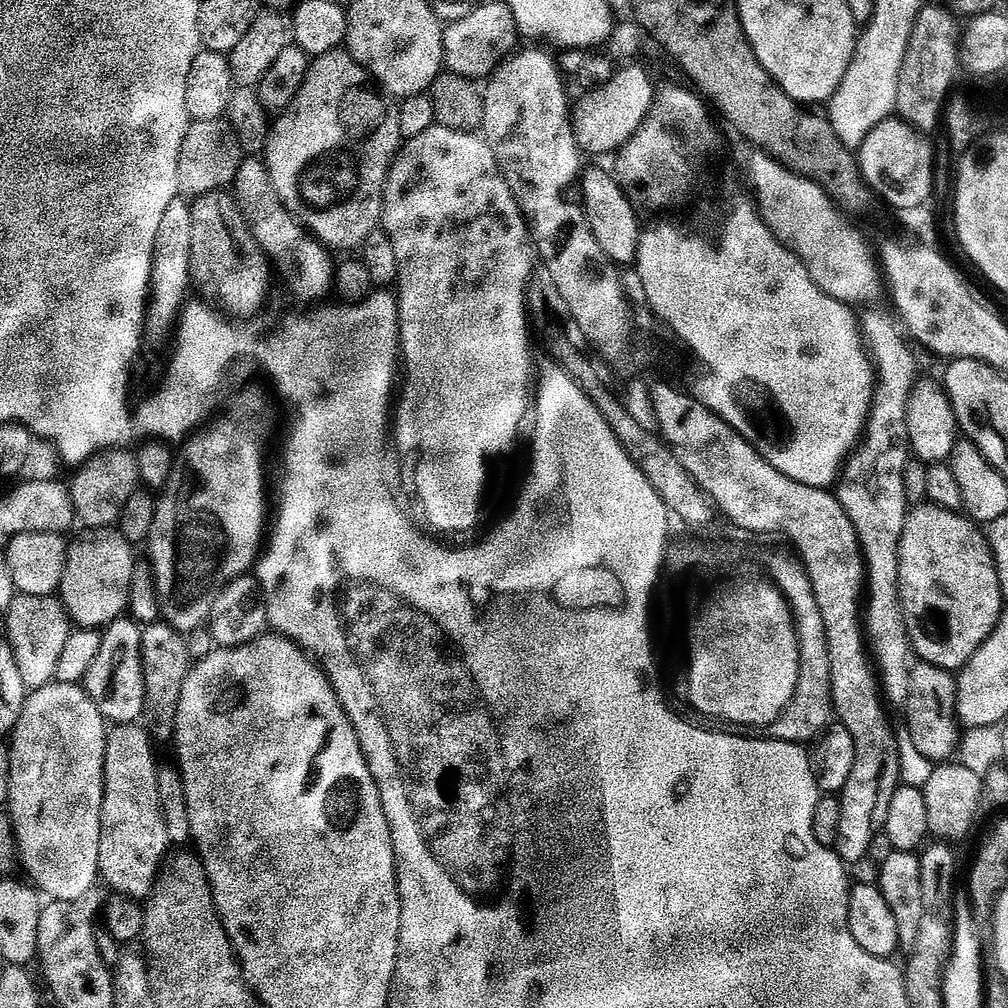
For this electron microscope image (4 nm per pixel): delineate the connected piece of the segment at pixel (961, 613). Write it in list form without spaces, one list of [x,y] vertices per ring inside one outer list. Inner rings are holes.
[[[934,503],[922,504],[909,511],[897,548],[899,605],[908,630],[906,634],[919,659],[950,644],[946,640],[952,640],[952,636],[968,636],[968,641],[976,640],[976,644],[968,644],[970,648],[966,648],[966,655],[971,657],[988,639],[1004,611],[1004,597],[991,545],[987,535],[957,511]],[[970,574],[972,600],[968,598]]]

